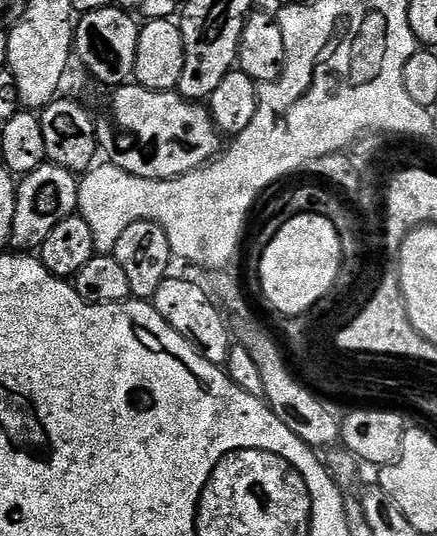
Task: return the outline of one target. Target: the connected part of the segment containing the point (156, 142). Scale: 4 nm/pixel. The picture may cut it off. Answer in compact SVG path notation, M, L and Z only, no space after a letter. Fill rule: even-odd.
M122 85L112 95L113 119L133 138L130 151L117 151L111 156L113 166L144 179L178 179L209 162L222 150L223 139L213 124L208 106L184 99L177 91L152 91L136 85Z

